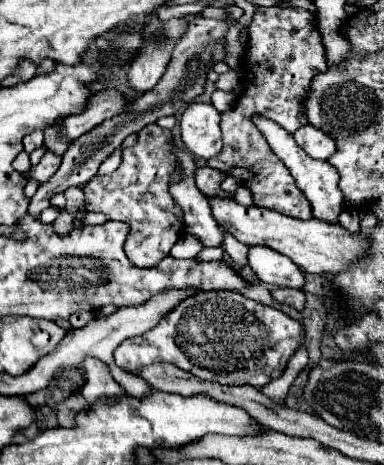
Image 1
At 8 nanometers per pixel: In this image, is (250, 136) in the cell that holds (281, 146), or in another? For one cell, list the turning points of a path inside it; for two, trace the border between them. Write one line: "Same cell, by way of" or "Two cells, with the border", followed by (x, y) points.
Two cells, with the border (252, 117), (252, 122), (264, 135), (272, 152), (286, 165)

